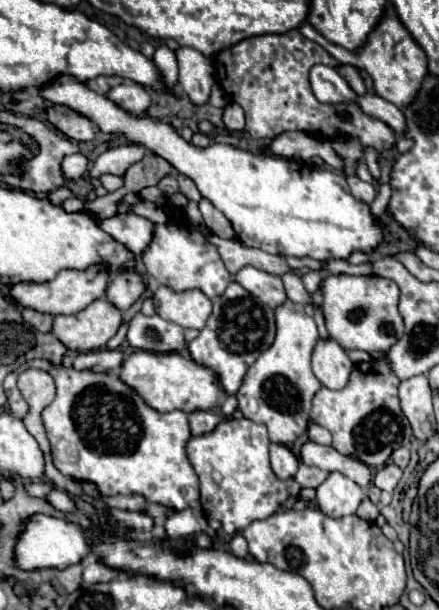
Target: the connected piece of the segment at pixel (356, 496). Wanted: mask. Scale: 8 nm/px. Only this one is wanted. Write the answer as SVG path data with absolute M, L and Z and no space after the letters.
M330 472L330 476L316 488L320 510L332 518L354 514L364 496L364 490L340 472Z

